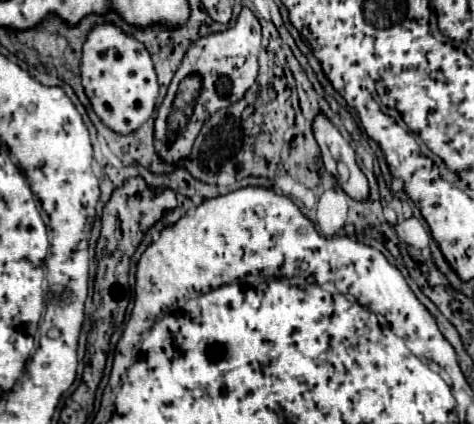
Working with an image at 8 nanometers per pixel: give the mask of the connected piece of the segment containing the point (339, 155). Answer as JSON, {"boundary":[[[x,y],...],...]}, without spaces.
{"boundary":[[[317,116],[313,128],[315,128],[315,140],[321,148],[323,164],[327,172],[331,172],[337,178],[339,188],[347,196],[359,202],[367,200],[369,198],[367,176],[359,170],[351,144],[325,116]]]}

